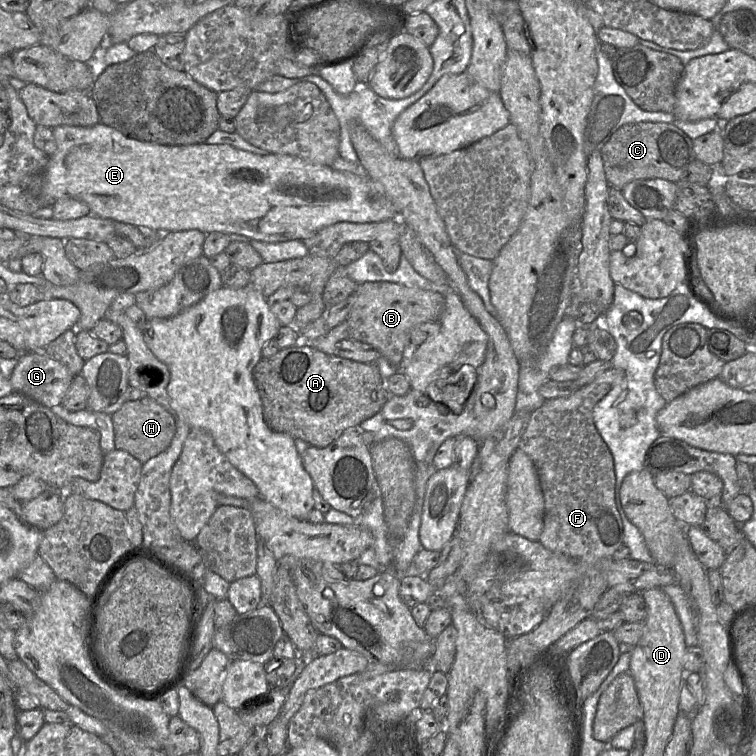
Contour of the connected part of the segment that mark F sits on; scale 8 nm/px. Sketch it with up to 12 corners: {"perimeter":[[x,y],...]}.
{"perimeter":[[611,368],[530,414],[518,449],[544,496],[539,542],[602,559],[623,544],[614,461],[594,425]]}

